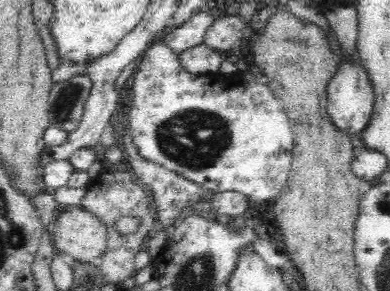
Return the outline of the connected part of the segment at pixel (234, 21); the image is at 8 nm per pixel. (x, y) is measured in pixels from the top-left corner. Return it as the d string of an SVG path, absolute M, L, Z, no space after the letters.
M226 16L216 20L206 31L204 44L211 49L226 51L231 49L236 42L242 39L251 38L256 25L240 16Z

